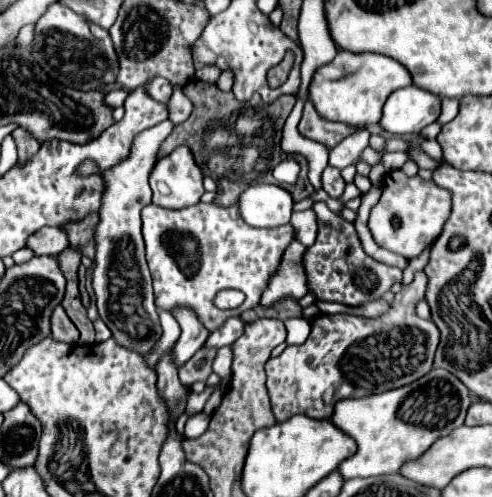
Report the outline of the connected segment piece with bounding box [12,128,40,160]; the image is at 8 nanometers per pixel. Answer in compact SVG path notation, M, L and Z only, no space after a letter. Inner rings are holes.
M16 128L16 130L12 132L12 136L14 136L14 140L16 140L18 158L20 158L20 160L28 158L28 156L30 156L32 152L36 152L36 148L40 146L38 140L36 140L28 130L24 130L24 128Z

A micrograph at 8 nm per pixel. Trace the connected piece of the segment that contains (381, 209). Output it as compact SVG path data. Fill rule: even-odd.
M394 170L384 176L384 192L380 202L370 212L368 228L376 244L410 260L440 236L450 210L452 196L448 190L436 188L432 180L422 180L420 176L408 178L402 170Z

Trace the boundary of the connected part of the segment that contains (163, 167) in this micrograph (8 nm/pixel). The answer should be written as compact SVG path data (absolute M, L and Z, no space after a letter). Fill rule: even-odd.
M176 148L170 156L156 162L150 174L150 188L152 188L152 202L162 208L178 210L200 202L200 196L204 194L202 172L196 168L196 162L192 160L192 154L188 152L188 148Z

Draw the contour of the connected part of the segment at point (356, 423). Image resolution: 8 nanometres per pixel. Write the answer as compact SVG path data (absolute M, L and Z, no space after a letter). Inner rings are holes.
M434 368L420 380L384 394L336 402L330 420L336 428L354 438L358 446L358 450L338 466L338 472L344 480L394 474L400 462L424 454L438 438L462 426L470 404L470 390L460 384L452 372L442 368Z

